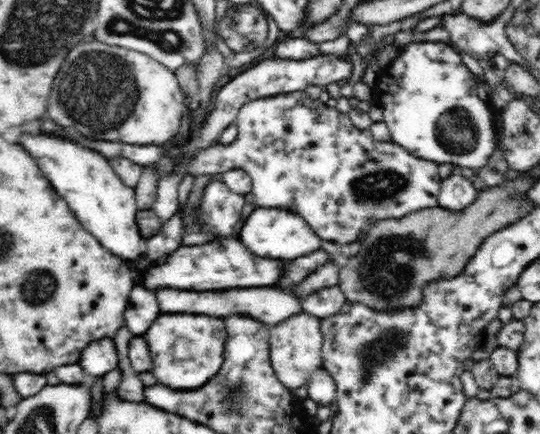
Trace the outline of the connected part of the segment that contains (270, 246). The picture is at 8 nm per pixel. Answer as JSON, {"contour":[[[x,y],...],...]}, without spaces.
{"contour":[[[256,207],[239,226],[236,236],[257,257],[286,259],[287,263],[314,253],[319,249],[321,241],[301,216],[280,208]]]}

